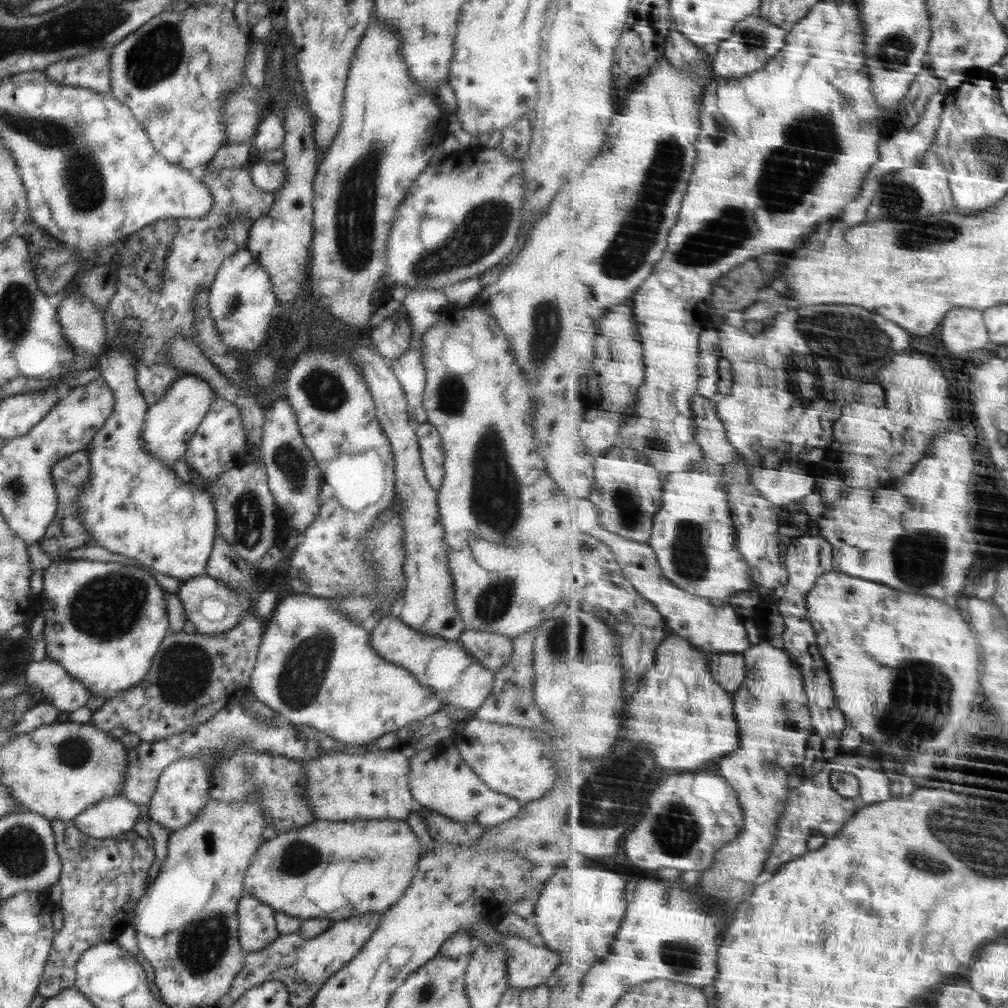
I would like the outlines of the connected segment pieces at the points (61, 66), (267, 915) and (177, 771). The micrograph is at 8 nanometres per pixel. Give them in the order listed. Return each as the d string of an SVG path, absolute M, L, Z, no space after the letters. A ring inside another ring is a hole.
M93 49L83 55L49 64L44 72L59 85L79 86L109 94L111 66L104 49Z
M253 896L240 897L237 906L238 936L246 953L270 946L281 935L276 928L276 911Z
M182 758L170 763L161 772L158 790L148 802L148 816L156 824L164 826L170 834L188 826L208 804L211 785L209 784L210 764L202 758Z

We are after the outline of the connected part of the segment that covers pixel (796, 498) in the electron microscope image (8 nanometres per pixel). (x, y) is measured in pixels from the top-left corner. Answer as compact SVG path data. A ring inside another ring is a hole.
M809 465L803 470L753 467L751 485L781 508L783 505L802 502L805 496L815 491L818 487L817 477L812 476L811 472L812 467Z

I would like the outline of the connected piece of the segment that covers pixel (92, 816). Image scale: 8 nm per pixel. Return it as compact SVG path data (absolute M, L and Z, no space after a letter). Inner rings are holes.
M124 796L110 797L90 805L74 818L78 830L98 839L119 837L133 830L140 809Z

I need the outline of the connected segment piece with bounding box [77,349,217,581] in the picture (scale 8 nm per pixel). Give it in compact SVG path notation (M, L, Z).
M104 350L96 368L113 392L113 411L90 441L91 477L81 488L77 505L95 544L137 560L166 576L185 581L205 572L217 533L213 498L205 489L184 482L172 467L145 450L142 427L149 403L134 378L135 354Z

